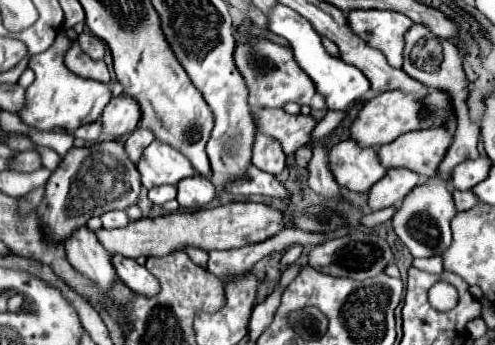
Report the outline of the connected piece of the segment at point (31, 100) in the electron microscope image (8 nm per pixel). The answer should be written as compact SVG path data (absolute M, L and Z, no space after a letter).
M62 29L52 47L48 47L40 55L32 55L28 59L28 67L34 71L36 79L26 89L26 109L20 113L20 119L26 125L40 129L40 131L54 129L54 127L64 127L68 131L74 131L80 125L86 125L86 123L100 119L102 109L112 99L110 85L78 77L64 65L64 53L70 47L72 47L72 41L68 39L66 29Z

